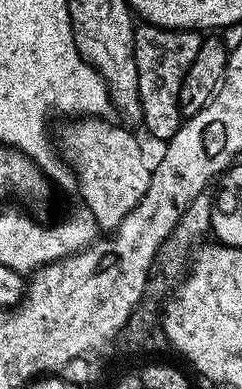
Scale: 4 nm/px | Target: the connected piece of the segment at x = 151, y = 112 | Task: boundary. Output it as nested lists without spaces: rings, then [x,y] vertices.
[[[138,23],[135,27],[135,70],[139,70],[140,123],[160,142],[167,142],[180,130],[183,117],[179,106],[179,90],[195,54],[199,54],[203,36],[192,28],[160,28]]]

